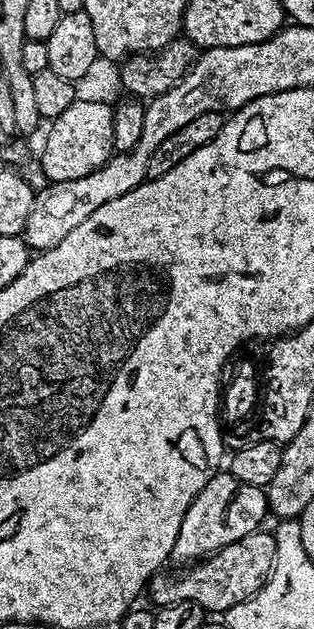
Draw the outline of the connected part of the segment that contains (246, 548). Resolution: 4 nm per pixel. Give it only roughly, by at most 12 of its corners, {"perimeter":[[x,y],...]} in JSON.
{"perimeter":[[273,531],[244,534],[171,576],[149,603],[226,613],[266,584]]}

